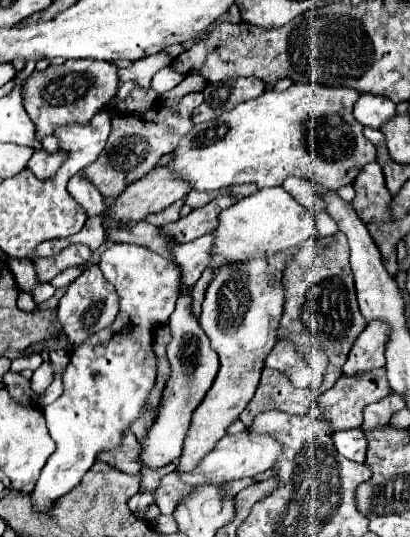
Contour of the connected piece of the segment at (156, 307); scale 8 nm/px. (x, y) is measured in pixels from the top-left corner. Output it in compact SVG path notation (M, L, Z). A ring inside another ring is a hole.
M115 243L109 249L103 251L99 269L103 271L105 279L111 281L121 297L121 309L115 319L115 325L111 325L105 331L95 333L87 339L79 349L71 353L71 361L63 373L63 395L47 405L43 409L47 419L47 429L51 439L57 443L55 453L45 463L41 477L31 493L31 503L37 513L47 513L53 509L55 501L69 493L75 485L81 483L83 475L91 469L91 465L97 459L97 453L103 449L118 447L122 441L125 429L131 427L131 423L139 417L149 391L155 383L155 351L153 351L153 331L157 325L167 323L169 315L175 309L177 293L179 293L179 269L161 255L153 253L147 247L141 245L129 245L129 243Z

